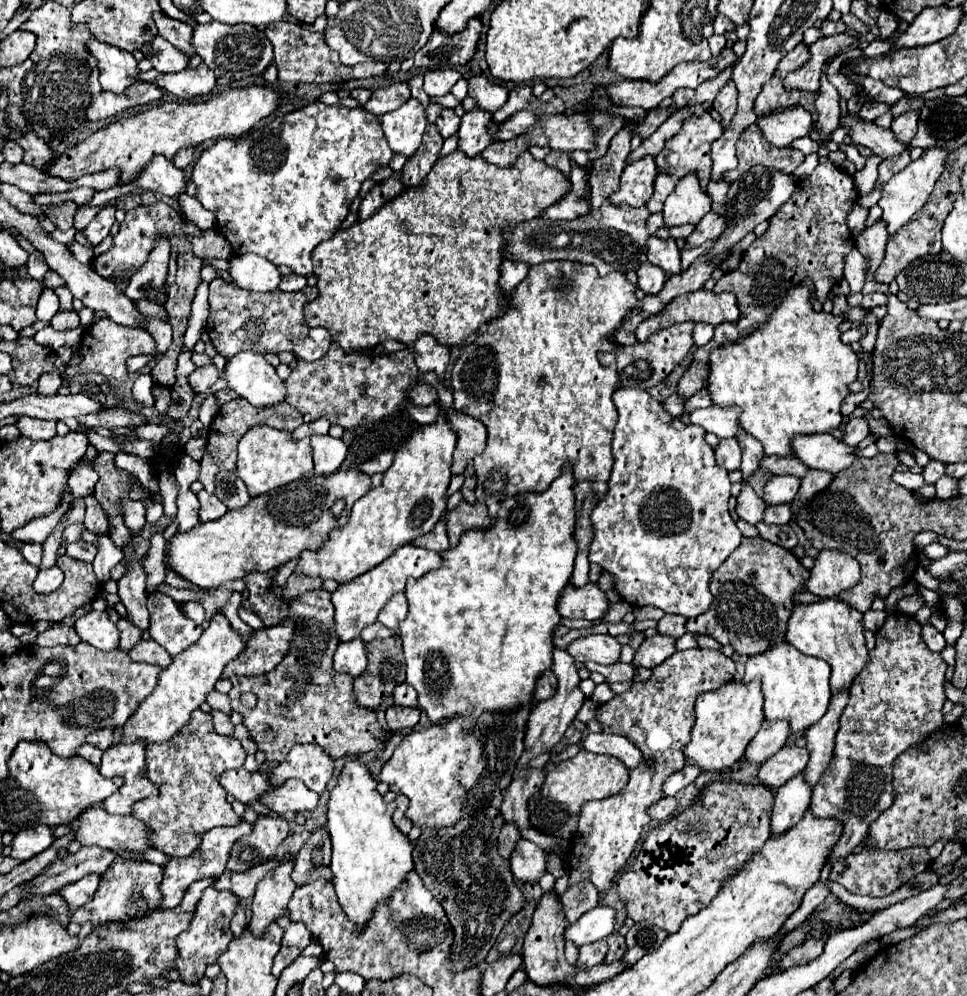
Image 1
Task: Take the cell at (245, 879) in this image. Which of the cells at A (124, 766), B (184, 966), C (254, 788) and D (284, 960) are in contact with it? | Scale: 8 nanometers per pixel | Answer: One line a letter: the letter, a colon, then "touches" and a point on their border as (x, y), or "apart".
A: apart
B: touches (227, 890)
C: apart
D: apart

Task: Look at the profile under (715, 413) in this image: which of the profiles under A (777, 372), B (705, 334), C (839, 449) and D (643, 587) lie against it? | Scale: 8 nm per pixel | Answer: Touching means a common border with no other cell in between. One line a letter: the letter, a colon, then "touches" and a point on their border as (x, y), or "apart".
A: touches (733, 406)
B: apart
C: apart
D: touches (699, 426)

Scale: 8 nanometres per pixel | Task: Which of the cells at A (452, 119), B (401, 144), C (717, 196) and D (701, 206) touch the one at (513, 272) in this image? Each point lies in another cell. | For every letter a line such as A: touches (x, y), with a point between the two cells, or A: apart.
A: apart
B: apart
C: apart
D: apart

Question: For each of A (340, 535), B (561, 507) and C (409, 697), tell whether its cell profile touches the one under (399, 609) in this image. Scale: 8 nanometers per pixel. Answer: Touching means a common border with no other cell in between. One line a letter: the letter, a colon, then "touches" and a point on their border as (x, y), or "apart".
A: apart
B: touches (406, 612)
C: apart

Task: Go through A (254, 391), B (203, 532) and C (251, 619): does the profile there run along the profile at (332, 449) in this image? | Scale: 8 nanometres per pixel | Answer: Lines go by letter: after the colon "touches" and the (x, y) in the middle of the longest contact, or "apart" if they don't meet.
A: apart
B: touches (327, 473)
C: apart

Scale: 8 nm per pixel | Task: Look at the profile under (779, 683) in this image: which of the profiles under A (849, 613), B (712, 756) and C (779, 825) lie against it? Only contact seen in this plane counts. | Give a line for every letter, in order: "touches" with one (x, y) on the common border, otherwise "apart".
A: touches (816, 657)
B: touches (761, 692)
C: apart

